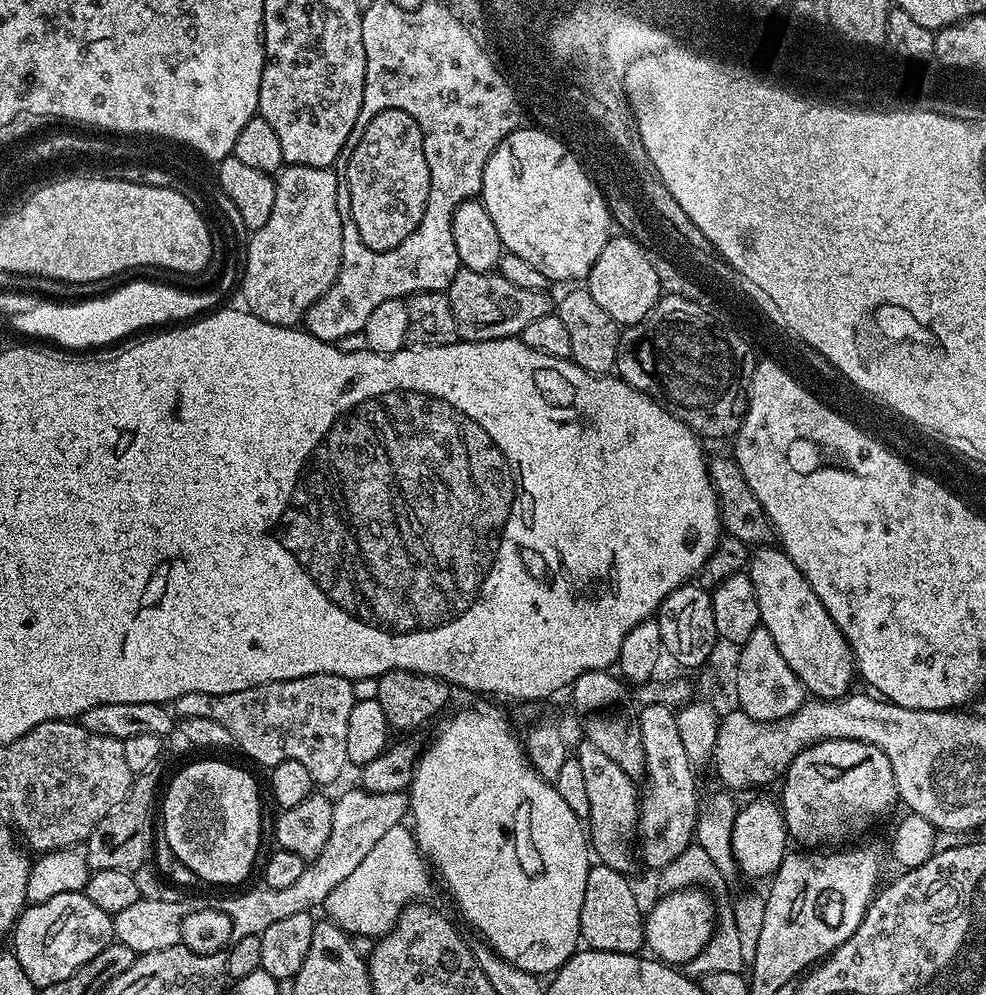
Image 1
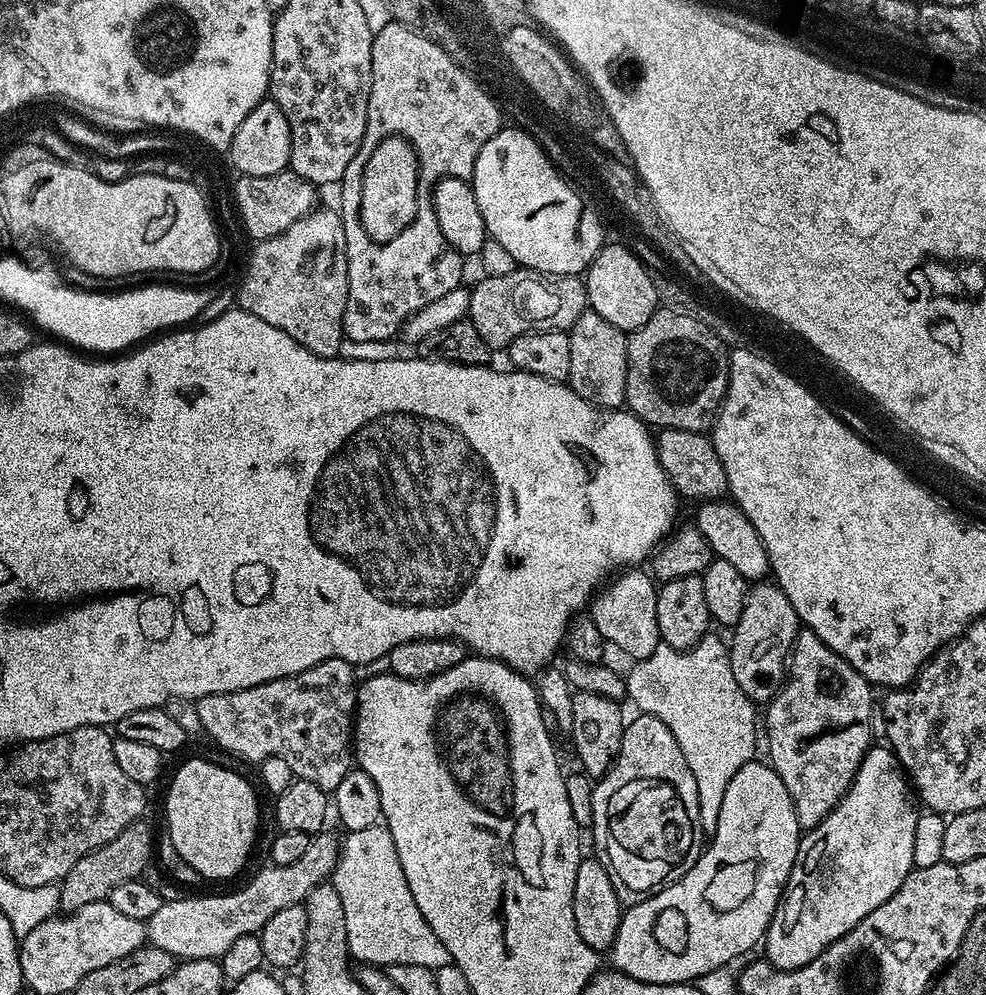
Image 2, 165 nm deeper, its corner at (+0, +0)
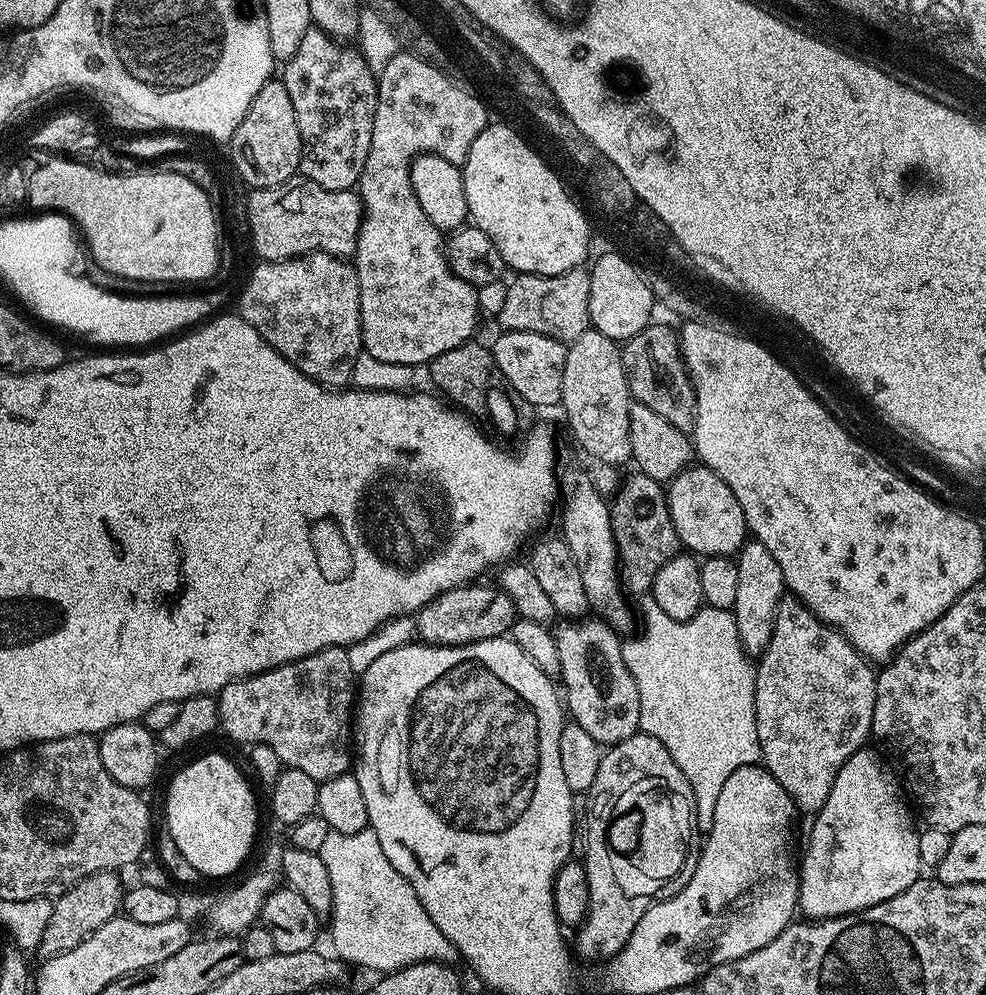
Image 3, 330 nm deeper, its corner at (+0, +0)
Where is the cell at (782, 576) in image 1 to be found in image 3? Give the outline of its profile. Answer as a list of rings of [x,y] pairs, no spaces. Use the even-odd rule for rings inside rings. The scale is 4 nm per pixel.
[[[703,466],[683,468],[673,480],[667,481],[666,491],[674,530],[689,553],[700,558],[732,558],[749,539],[748,523],[742,514],[742,506],[738,506],[738,498],[734,498],[734,490],[730,490],[714,470]]]

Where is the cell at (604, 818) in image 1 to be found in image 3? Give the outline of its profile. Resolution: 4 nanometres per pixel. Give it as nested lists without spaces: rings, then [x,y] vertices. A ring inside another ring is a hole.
[[[576,618],[561,624],[564,625],[557,627],[554,635],[560,663],[559,679],[564,680],[562,692],[571,723],[586,730],[601,746],[630,738],[640,727],[640,703],[634,674],[626,670],[622,658],[621,633],[599,618]]]

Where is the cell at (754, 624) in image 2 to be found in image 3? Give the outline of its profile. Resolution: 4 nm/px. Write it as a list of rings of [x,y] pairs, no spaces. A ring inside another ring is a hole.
[[[755,538],[741,546],[734,559],[738,566],[738,595],[734,597],[734,606],[730,611],[736,618],[742,646],[749,656],[758,658],[766,650],[770,634],[774,634],[778,606],[786,595],[782,570],[778,562],[774,562],[774,554],[770,554],[770,550],[766,550],[766,546]]]

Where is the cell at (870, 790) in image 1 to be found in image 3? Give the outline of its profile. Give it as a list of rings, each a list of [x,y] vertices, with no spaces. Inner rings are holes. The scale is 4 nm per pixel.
[[[788,594],[781,600],[778,606],[778,614],[774,622],[774,634],[770,634],[770,642],[766,650],[758,657],[756,664],[756,697],[754,706],[756,707],[756,721],[758,722],[758,742],[760,743],[760,758],[763,767],[767,768],[774,778],[786,790],[786,794],[795,802],[797,809],[801,813],[809,812],[815,814],[819,812],[826,798],[830,798],[830,790],[834,786],[834,778],[838,778],[838,770],[856,753],[859,748],[865,747],[872,730],[872,719],[874,718],[874,698],[876,697],[876,672],[873,665],[860,655],[859,650],[844,637],[837,628],[832,628],[829,624],[822,623],[811,610],[805,606],[795,596]]]

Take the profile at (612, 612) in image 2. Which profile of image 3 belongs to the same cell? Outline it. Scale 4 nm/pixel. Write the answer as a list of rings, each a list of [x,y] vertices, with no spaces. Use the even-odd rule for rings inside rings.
[[[568,468],[565,472],[563,469],[558,476],[558,488],[563,496],[564,492],[568,492],[564,496],[562,535],[566,546],[570,546],[570,554],[574,554],[574,558],[578,562],[578,570],[582,573],[582,586],[586,586],[589,605],[595,611],[597,608],[600,611],[597,612],[599,619],[605,620],[617,632],[631,633],[634,612],[633,609],[632,612],[628,609],[629,597],[622,587],[620,557],[616,554],[609,501],[600,497],[595,482],[580,468]]]

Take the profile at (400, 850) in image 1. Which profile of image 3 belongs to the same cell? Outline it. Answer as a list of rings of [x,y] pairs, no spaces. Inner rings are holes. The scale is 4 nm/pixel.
[[[372,828],[358,830],[358,834],[338,834],[330,830],[319,854],[322,862],[326,862],[330,887],[334,889],[331,951],[345,964],[387,974],[423,960],[457,963],[456,947],[430,922],[430,914],[422,910],[414,886],[390,866],[386,854],[382,854],[378,834],[374,834]]]

